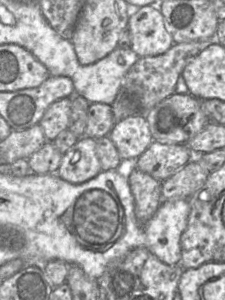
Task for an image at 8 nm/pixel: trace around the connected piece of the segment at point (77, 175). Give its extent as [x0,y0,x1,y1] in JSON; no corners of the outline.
[57,136,101,184]

